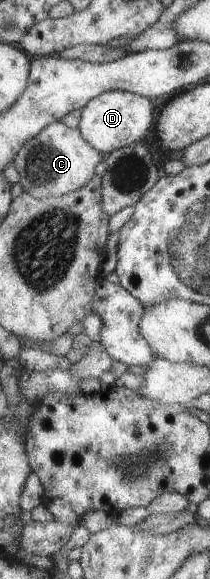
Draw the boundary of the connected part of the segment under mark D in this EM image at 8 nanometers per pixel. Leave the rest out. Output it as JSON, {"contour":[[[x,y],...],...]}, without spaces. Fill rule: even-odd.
{"contour":[[[111,90],[98,95],[82,109],[80,128],[83,137],[102,154],[133,146],[143,141],[155,121],[155,107],[151,98],[125,90]]]}

